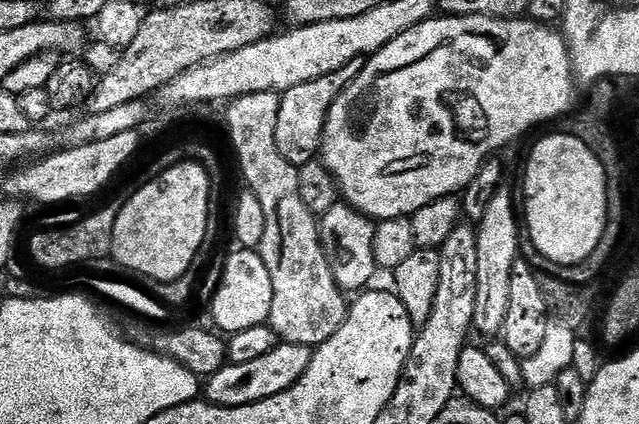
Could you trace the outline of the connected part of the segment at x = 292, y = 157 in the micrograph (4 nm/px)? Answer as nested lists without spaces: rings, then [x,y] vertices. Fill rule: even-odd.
[[[365,57],[354,58],[342,70],[334,70],[322,78],[314,78],[310,82],[302,82],[294,86],[289,92],[283,93],[280,98],[278,110],[278,126],[274,130],[274,138],[278,142],[278,150],[286,162],[297,166],[308,166],[317,159],[324,143],[324,127],[328,121],[330,110],[343,92],[348,89],[350,82],[358,78],[358,74],[364,69]]]

